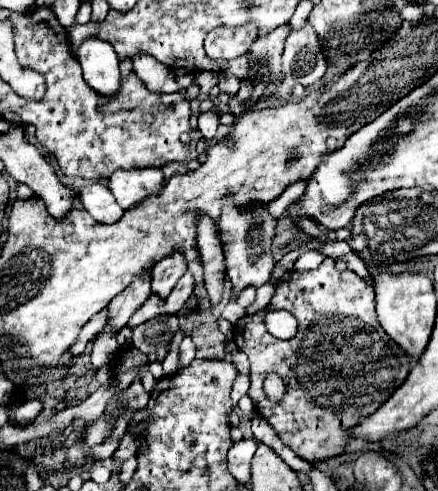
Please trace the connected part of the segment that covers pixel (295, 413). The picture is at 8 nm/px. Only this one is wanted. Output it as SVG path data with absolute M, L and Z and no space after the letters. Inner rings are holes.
M326 257L318 269L312 271L288 271L276 283L276 293L270 305L254 315L242 317L234 325L234 341L240 351L244 351L250 359L250 391L248 395L254 401L258 413L276 429L278 437L288 445L298 457L308 463L316 463L320 459L328 459L344 451L346 429L360 423L362 417L374 413L394 391L404 383L410 371L408 357L404 351L384 333L378 323L378 315L374 309L374 291L360 279L354 271L338 271L334 259ZM286 309L298 321L298 333L292 339L278 339L268 333L264 317L268 311ZM274 371L282 377L286 385L284 399L280 403L272 403L266 399L262 391L264 377Z

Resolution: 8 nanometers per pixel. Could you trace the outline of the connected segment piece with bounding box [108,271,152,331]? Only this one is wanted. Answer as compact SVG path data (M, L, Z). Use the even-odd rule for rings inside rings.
M150 271L148 275L144 275L144 279L134 279L128 289L124 293L120 293L116 299L112 299L112 303L108 305L108 321L112 325L112 329L122 329L128 319L136 313L136 309L142 307L142 303L148 299L150 295Z

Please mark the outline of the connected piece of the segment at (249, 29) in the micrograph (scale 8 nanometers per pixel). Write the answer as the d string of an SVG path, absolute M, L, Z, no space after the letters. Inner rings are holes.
M246 25L246 27L236 27L236 29L214 29L206 35L204 49L206 55L212 59L236 59L248 51L248 47L256 39L256 27Z

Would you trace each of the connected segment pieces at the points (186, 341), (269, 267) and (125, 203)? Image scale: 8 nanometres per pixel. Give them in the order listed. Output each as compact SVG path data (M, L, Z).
M186 335L186 337L182 339L182 343L180 343L180 367L188 365L188 363L194 359L194 351L196 351L196 347L194 347L192 339Z
M224 199L220 215L220 237L224 257L228 263L228 277L236 291L248 285L260 287L270 281L274 271L272 227L276 227L276 217L268 211L268 207L252 207L252 211L236 211L236 207L232 207L232 199Z
M160 167L146 169L120 169L110 177L108 189L122 209L130 209L148 195L156 193L164 183Z

